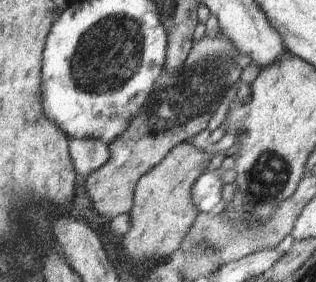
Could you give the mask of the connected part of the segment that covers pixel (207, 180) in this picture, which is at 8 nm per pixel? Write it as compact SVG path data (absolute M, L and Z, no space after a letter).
M207 170L196 179L190 193L198 213L212 213L222 206L222 185L225 184L220 181L218 170Z

